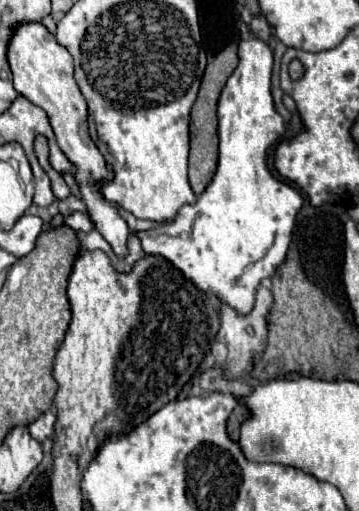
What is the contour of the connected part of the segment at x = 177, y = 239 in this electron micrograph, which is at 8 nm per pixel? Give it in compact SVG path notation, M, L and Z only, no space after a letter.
M249 32L249 38L241 38L237 56L239 64L217 104L219 164L213 180L195 204L185 204L171 222L137 232L137 238L145 254L167 258L203 292L211 290L237 312L249 312L255 288L285 260L303 196L289 184L277 182L267 168L269 146L285 132L271 98L273 52L267 42Z

